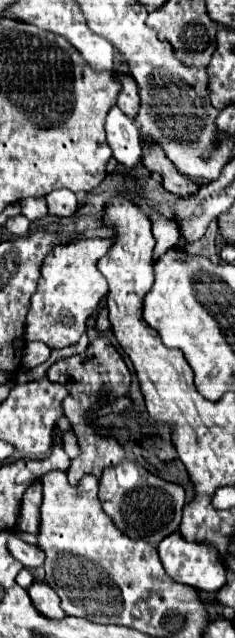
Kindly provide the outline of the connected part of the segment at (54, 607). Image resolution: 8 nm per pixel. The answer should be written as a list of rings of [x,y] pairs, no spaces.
[[[34,581],[28,589],[28,595],[34,601],[34,605],[38,605],[38,611],[42,611],[42,615],[50,615],[50,619],[62,619],[66,615],[60,607],[58,595],[52,591],[48,583]]]

